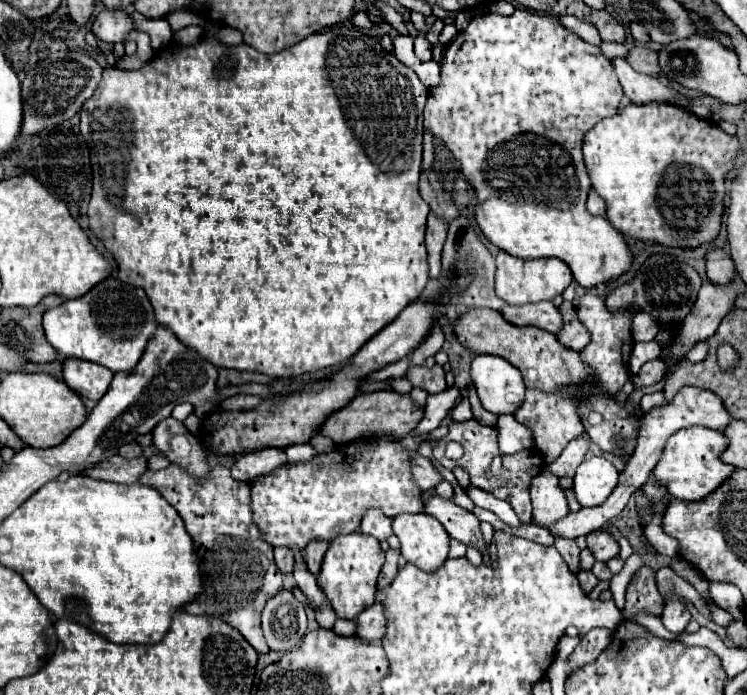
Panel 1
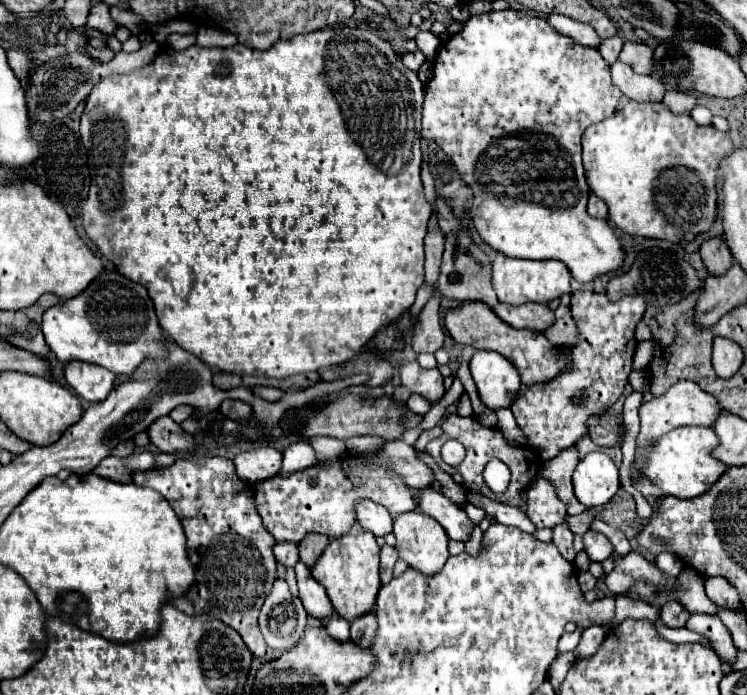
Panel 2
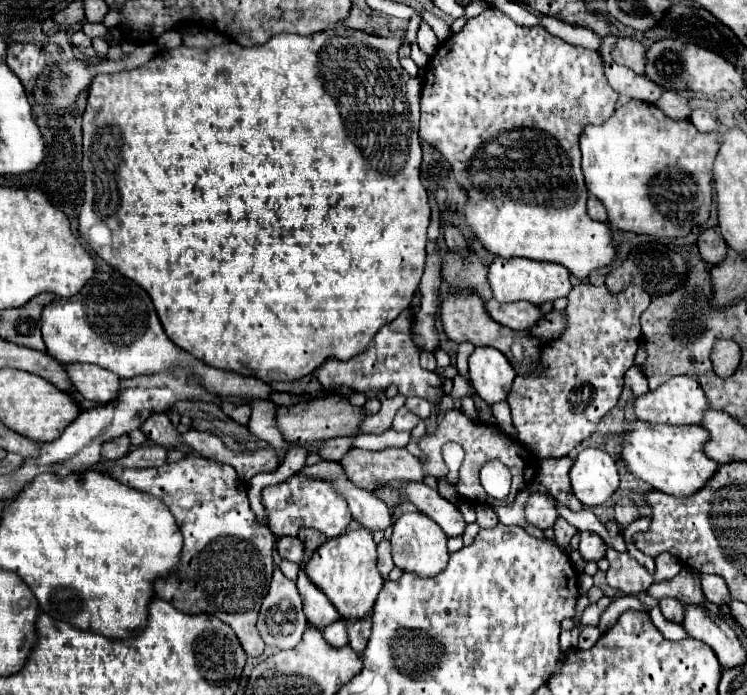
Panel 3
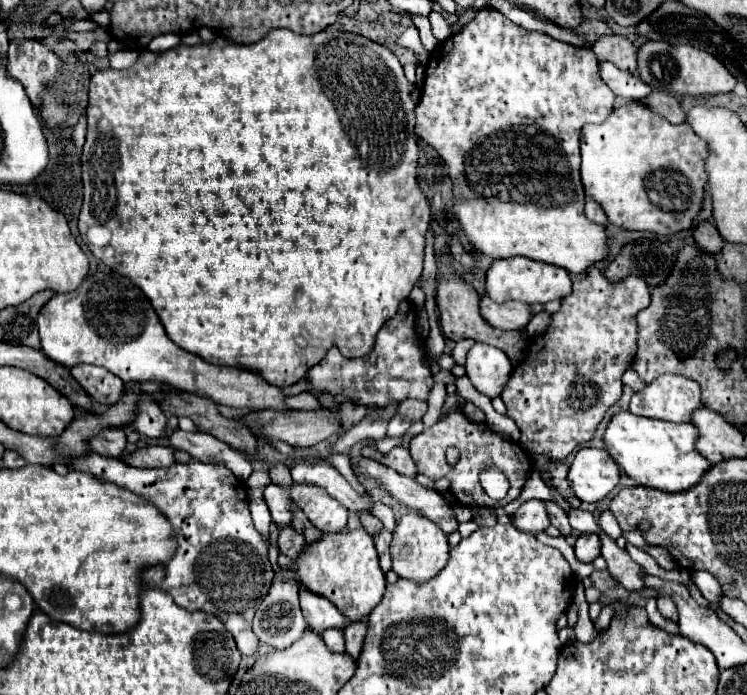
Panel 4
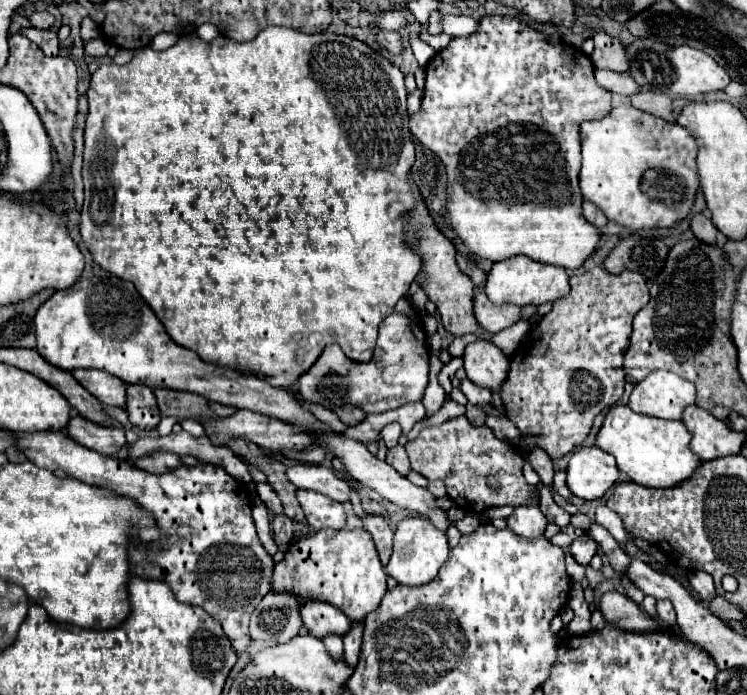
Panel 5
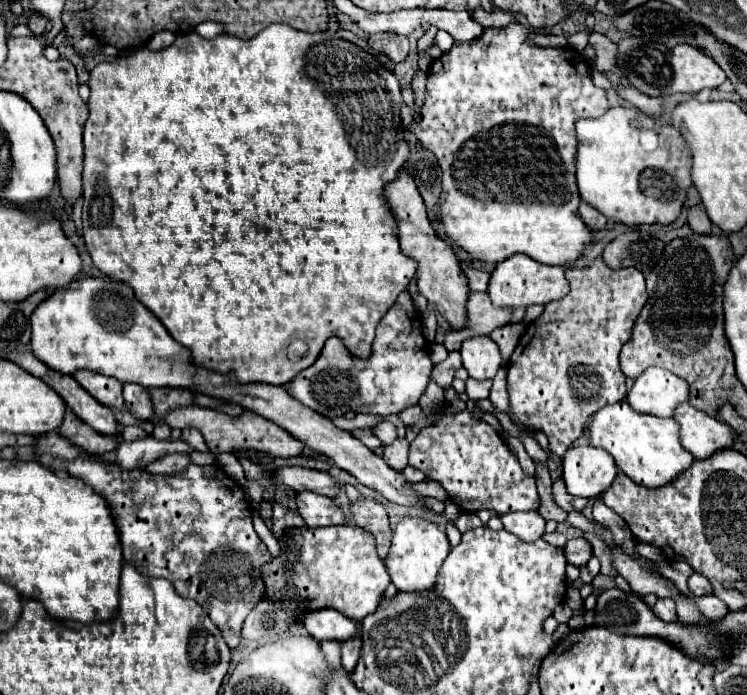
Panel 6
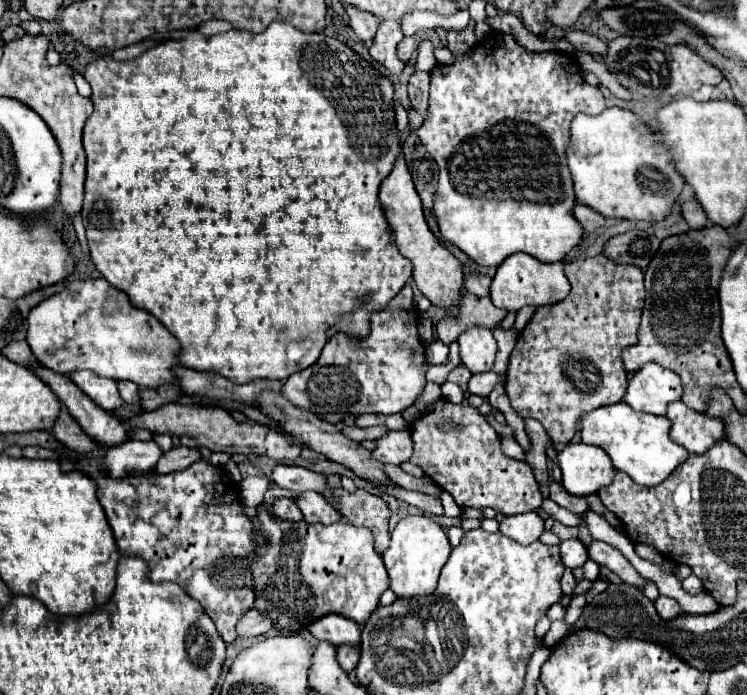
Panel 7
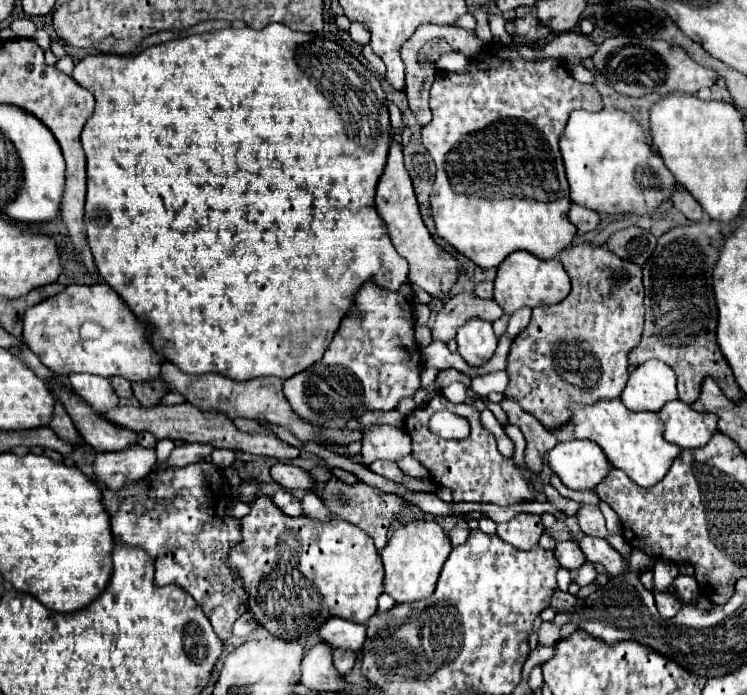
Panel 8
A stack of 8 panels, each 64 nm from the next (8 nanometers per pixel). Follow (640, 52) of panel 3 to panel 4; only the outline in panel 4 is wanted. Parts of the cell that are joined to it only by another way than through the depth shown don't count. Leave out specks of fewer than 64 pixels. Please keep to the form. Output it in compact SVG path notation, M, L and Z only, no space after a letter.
M598 36L594 42L598 62L612 62L620 70L636 72L636 46L624 36Z

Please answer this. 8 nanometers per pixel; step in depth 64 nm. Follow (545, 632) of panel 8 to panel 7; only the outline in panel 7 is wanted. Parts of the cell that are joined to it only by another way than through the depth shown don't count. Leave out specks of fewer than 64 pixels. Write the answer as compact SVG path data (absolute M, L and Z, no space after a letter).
M556 620L556 622L552 622L552 626L550 626L550 630L546 632L546 636L542 638L542 642L544 642L544 646L548 646L548 648L552 648L552 646L556 646L564 636L566 636L566 632L568 632L568 626L562 622L562 620Z

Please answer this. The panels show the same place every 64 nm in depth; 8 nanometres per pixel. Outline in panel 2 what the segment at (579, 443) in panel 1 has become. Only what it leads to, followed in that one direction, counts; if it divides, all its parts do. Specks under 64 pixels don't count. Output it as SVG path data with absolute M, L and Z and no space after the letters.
M570 448L570 450L564 450L562 454L558 454L556 458L546 460L540 470L540 476L552 482L558 498L568 506L568 514L572 514L572 516L582 514L586 510L586 506L582 506L572 492L572 478L570 476L572 476L576 464L578 464L578 454L574 448Z

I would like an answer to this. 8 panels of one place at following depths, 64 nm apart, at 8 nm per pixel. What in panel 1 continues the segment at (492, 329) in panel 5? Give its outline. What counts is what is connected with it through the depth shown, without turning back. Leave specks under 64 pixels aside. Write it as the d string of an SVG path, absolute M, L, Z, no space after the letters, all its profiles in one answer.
M552 302L524 304L524 306L504 306L500 314L512 322L514 326L536 326L548 332L558 332L562 326L562 318L558 308Z

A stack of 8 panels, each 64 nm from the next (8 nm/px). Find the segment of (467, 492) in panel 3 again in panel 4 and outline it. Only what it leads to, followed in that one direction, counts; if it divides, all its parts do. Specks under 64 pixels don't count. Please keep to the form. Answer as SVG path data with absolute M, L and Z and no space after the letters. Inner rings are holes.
M454 412L450 416L446 416L444 420L436 422L432 428L424 430L422 434L414 436L410 440L410 454L414 456L418 474L424 474L432 480L440 480L440 478L448 478L450 480L450 494L466 508L478 510L478 508L500 508L512 500L516 500L524 488L524 482L532 470L532 460L530 456L514 442L508 442L504 438L500 438L498 434L494 434L486 424L474 424L470 420L466 420L466 416L462 412ZM446 448L458 448L460 450L460 460L450 466L446 462ZM486 468L498 468L506 474L506 478L510 480L510 490L506 494L506 498L502 500L492 500L484 488L480 486L480 472Z

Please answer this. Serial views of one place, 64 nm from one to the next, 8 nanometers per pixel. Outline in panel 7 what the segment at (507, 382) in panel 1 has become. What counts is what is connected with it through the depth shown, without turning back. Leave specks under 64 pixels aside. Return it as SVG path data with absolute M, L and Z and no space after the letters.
M474 326L470 330L464 330L458 338L458 344L460 344L462 364L472 374L488 372L492 368L496 356L496 340L490 328Z

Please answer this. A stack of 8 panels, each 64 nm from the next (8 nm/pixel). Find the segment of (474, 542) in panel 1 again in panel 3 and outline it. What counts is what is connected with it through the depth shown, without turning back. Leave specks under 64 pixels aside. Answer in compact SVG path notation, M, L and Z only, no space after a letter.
M398 482L396 490L400 490L400 494L422 514L432 518L446 536L460 536L464 532L466 522L462 520L462 514L452 502L442 498L438 490L432 490L422 482Z

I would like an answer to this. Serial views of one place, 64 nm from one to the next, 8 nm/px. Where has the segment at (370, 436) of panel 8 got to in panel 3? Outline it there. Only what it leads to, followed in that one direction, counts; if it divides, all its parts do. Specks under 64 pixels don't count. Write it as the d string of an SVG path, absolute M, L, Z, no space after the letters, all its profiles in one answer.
M352 448L340 460L340 464L352 484L368 491L373 491L381 482L422 482L424 478L420 460L412 456L406 448L388 448L382 452L366 452L360 448Z

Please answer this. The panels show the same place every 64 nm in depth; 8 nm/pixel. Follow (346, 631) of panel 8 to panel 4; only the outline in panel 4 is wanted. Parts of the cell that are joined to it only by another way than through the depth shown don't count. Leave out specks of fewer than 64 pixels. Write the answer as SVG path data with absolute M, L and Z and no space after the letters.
M306 588L300 590L300 606L308 622L308 628L316 634L324 634L330 628L344 630L346 626L346 618L336 606L332 606L326 598L308 592Z

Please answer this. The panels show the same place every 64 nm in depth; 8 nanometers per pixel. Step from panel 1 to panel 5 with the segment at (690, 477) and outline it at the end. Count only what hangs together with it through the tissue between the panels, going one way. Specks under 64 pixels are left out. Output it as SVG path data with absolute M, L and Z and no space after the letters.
M616 404L606 412L600 432L596 434L596 446L616 458L618 470L624 472L632 482L648 488L672 488L694 474L702 462L688 448L688 442L690 434L680 420L674 422L642 416L624 404Z

